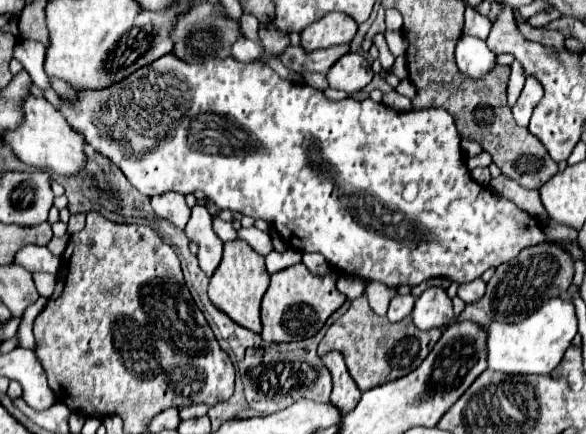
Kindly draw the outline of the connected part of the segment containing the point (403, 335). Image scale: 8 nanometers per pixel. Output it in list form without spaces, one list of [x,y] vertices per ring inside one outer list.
[[[362,295],[354,299],[348,311],[336,323],[328,327],[322,343],[318,345],[318,355],[322,357],[324,353],[340,351],[346,359],[348,371],[352,379],[356,381],[358,389],[368,391],[376,385],[404,377],[410,371],[414,371],[432,351],[440,335],[442,335],[440,329],[428,329],[428,331],[416,329],[410,315],[404,321],[398,321],[396,325],[392,325],[386,317],[376,315],[372,307],[368,305],[368,299]]]

